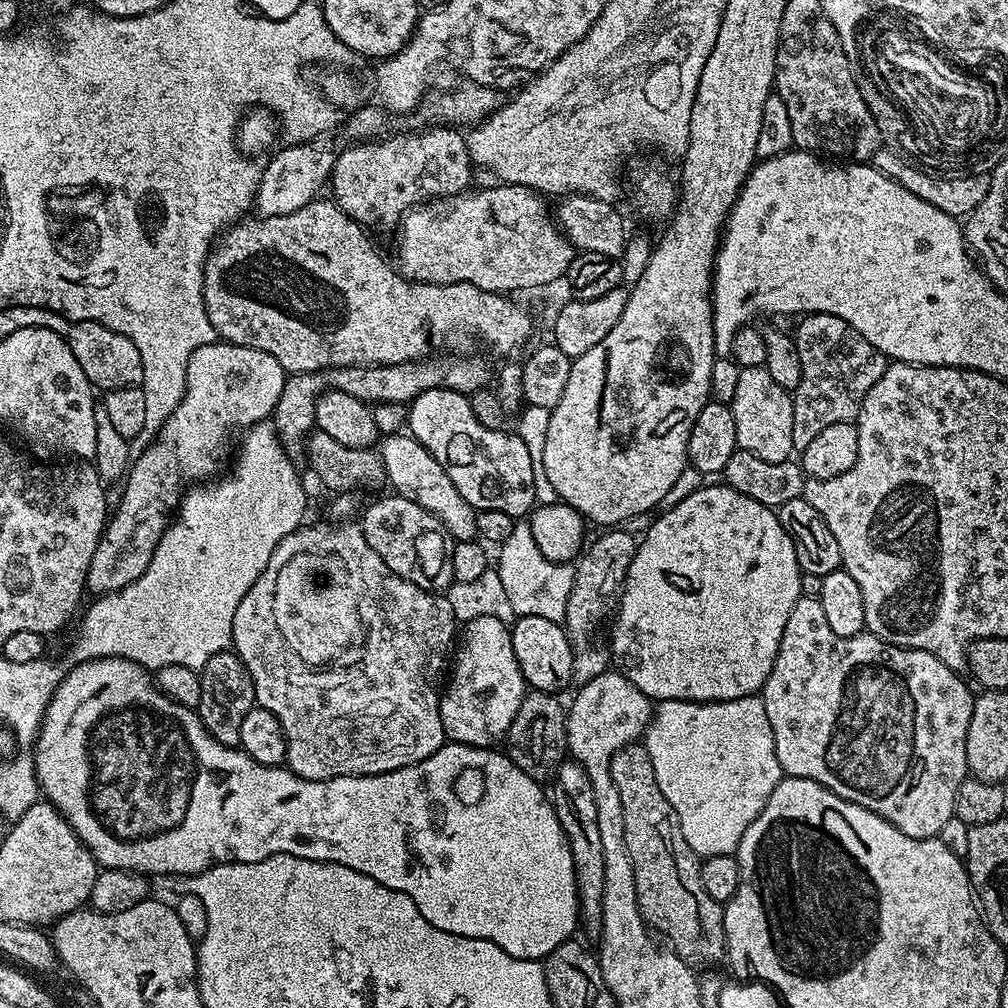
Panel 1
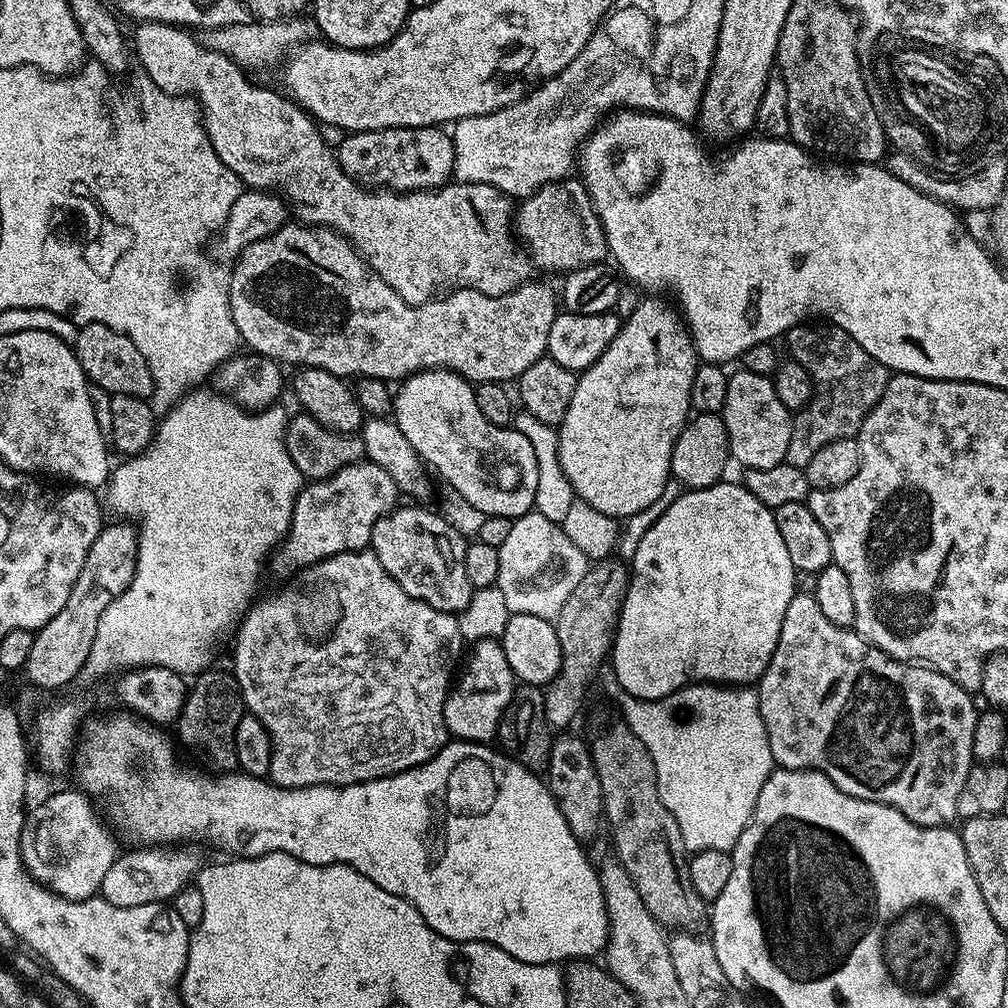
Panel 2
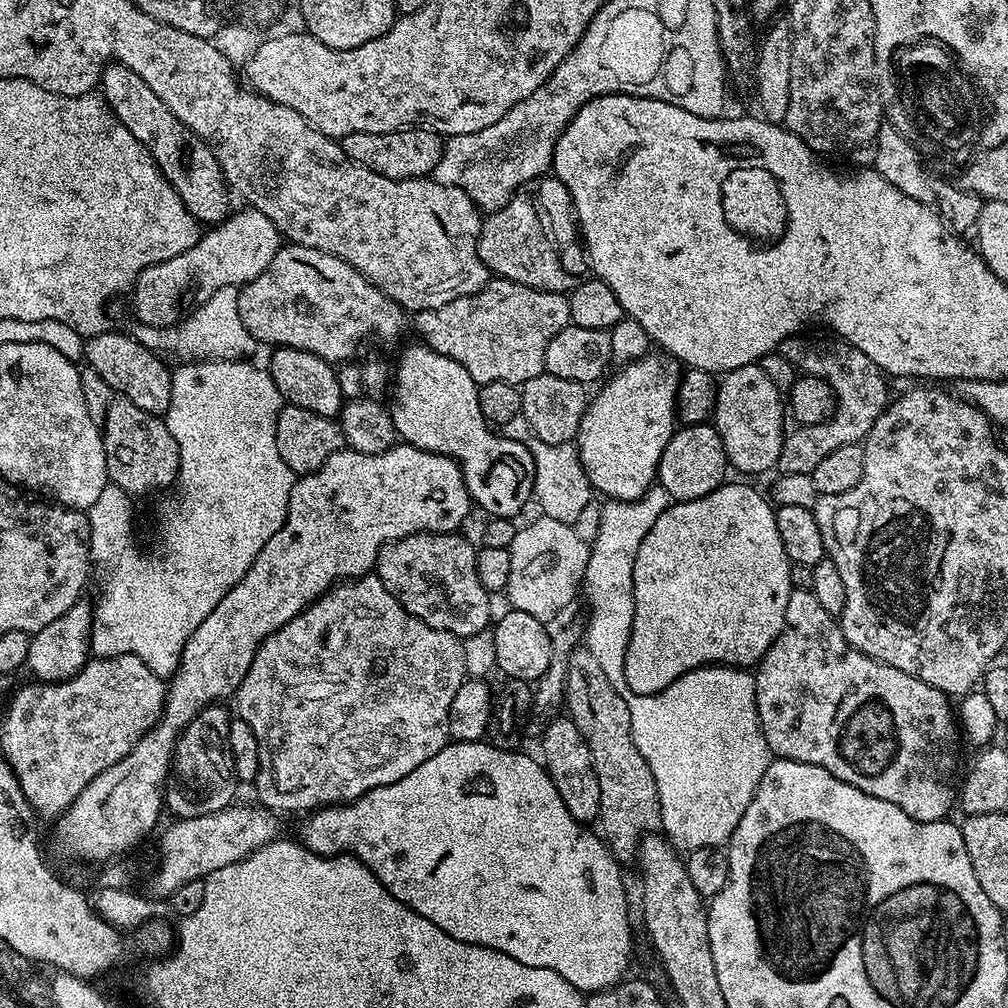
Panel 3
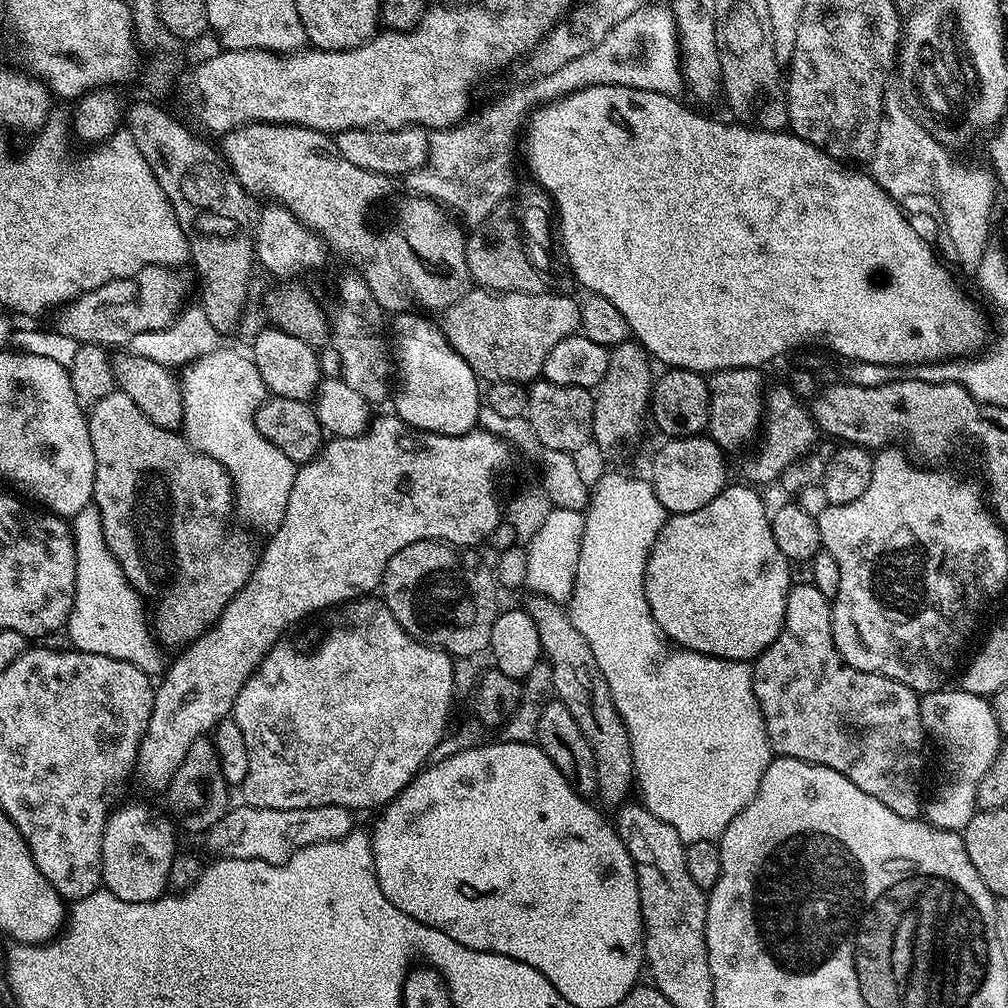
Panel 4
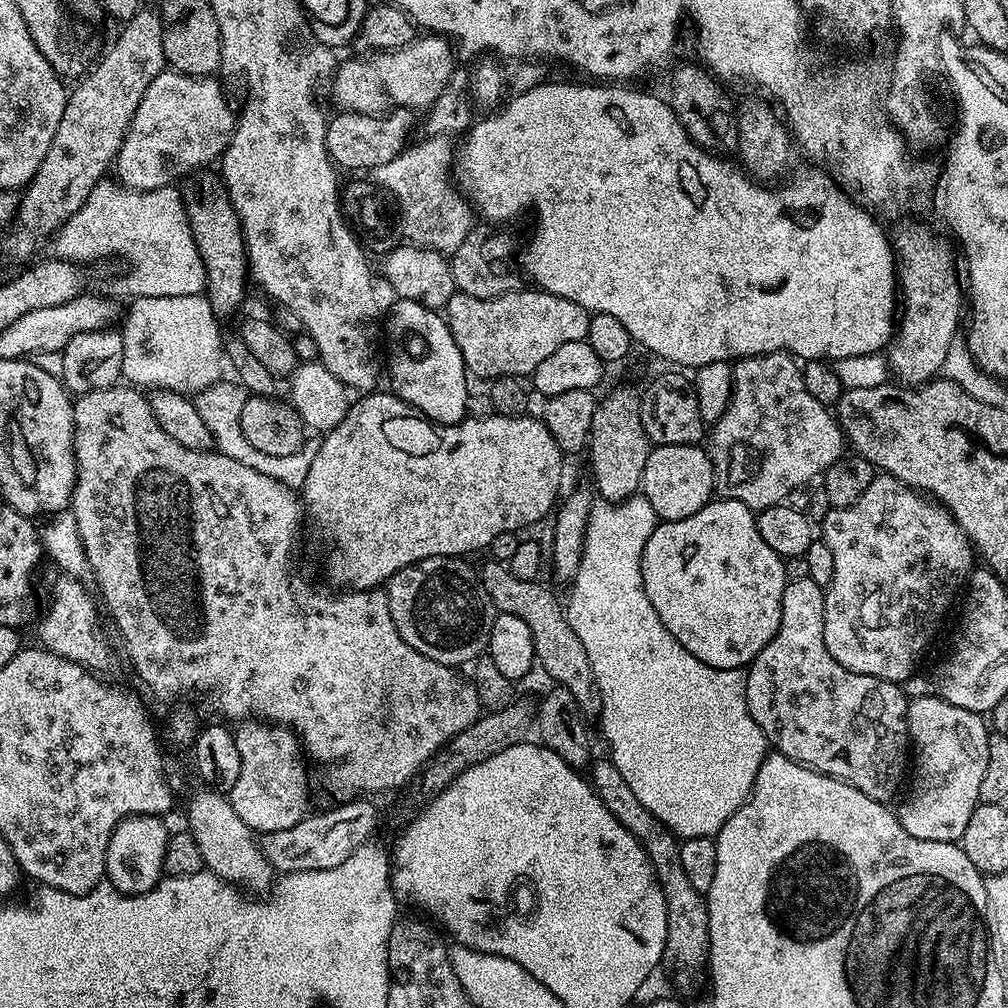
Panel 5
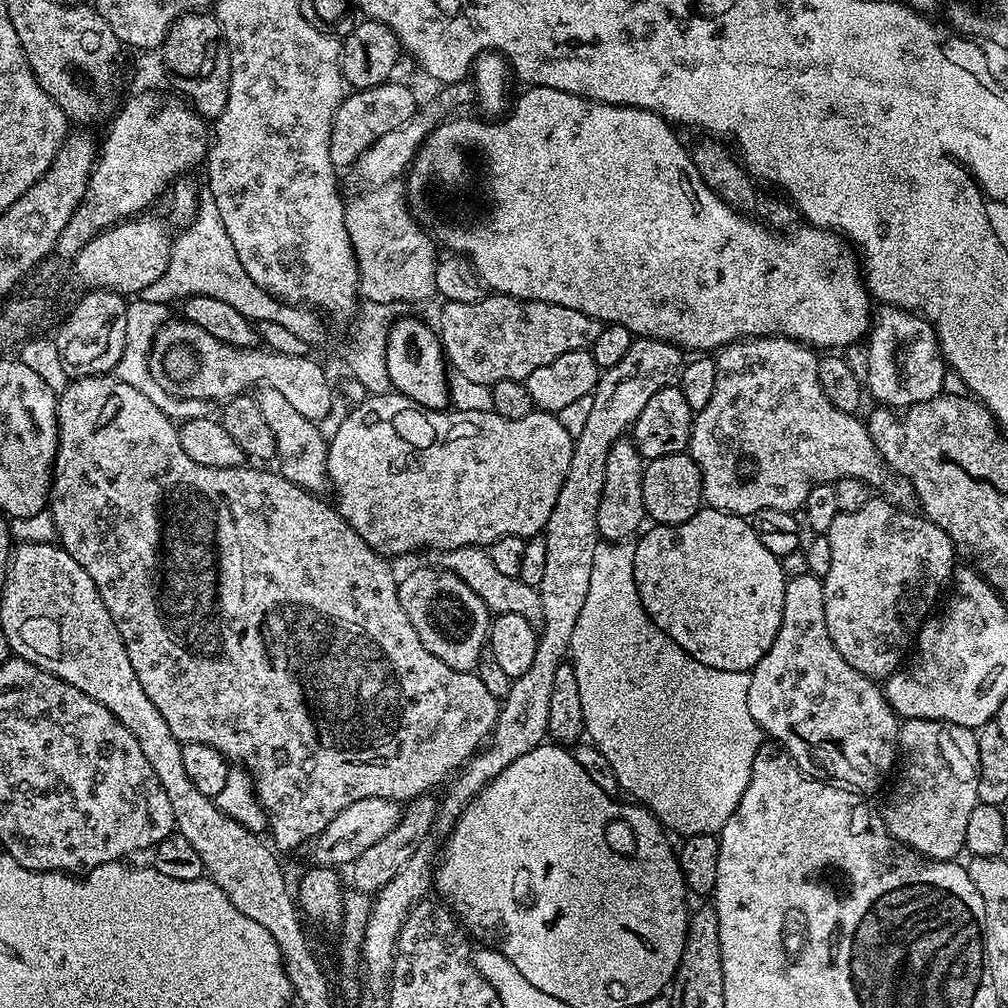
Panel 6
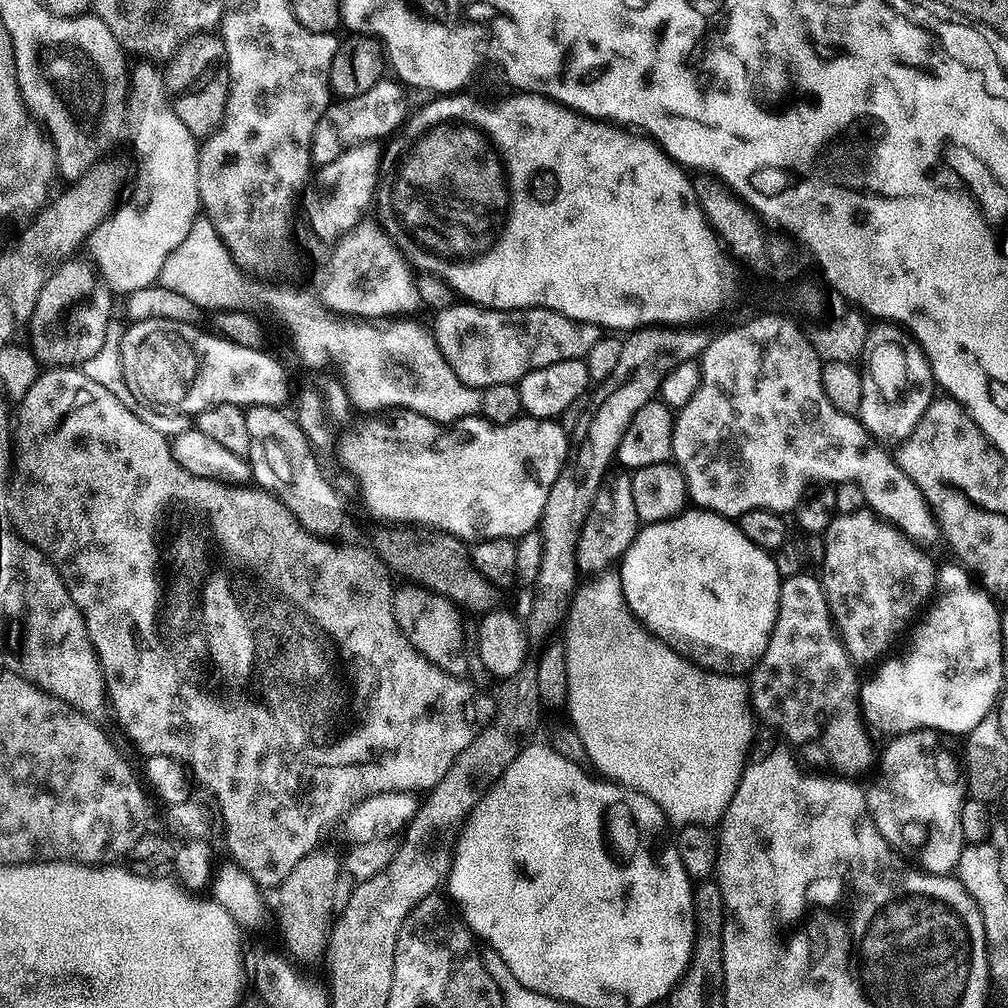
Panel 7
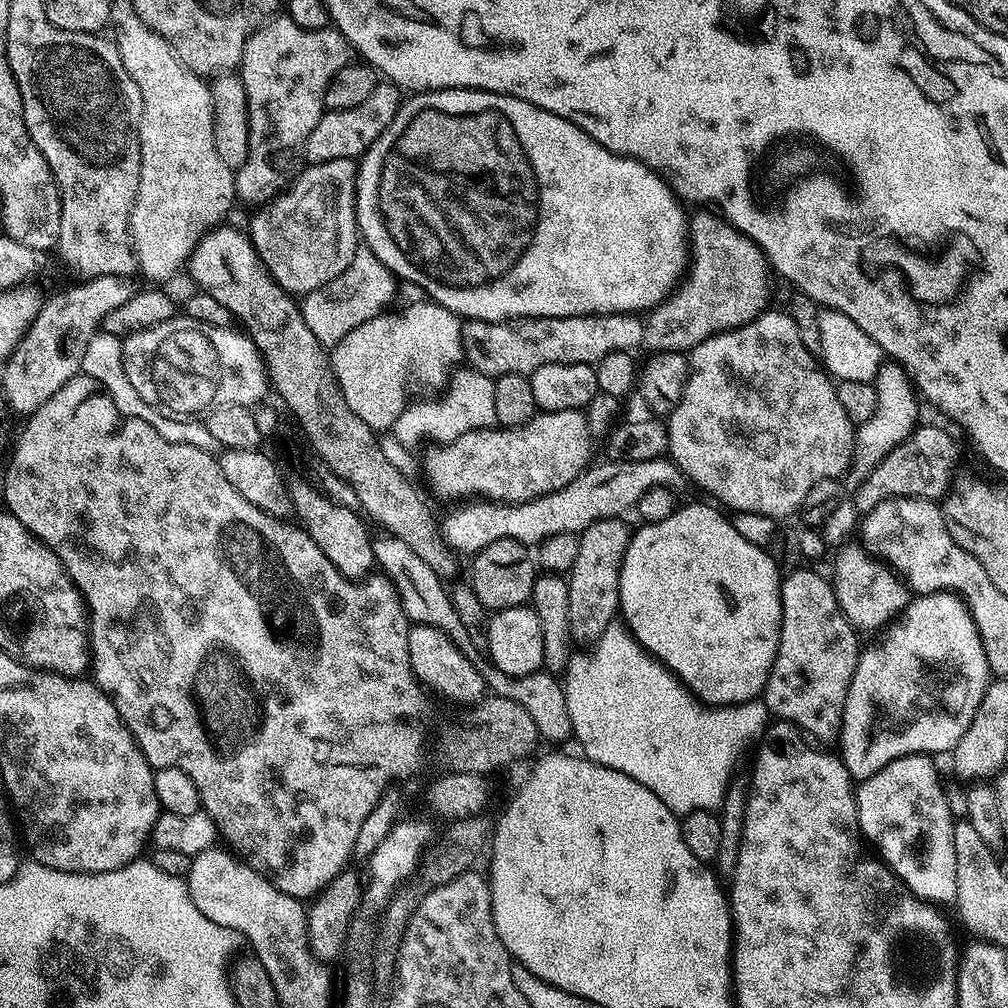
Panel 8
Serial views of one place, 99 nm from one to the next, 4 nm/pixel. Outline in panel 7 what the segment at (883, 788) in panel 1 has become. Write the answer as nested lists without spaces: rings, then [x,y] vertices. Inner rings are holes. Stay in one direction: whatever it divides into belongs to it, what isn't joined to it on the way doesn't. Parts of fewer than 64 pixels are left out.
[[[803,571],[794,578],[780,581],[778,618],[774,622],[766,654],[762,654],[750,673],[750,703],[753,713],[763,723],[765,720],[770,727],[777,728],[789,740],[789,745],[800,747],[801,757],[804,755],[812,764],[829,764],[832,767],[829,769],[841,777],[856,778],[859,772],[874,764],[872,744],[868,741],[870,734],[860,714],[861,681],[856,680],[858,668],[832,622],[824,588],[815,575],[808,575],[807,571]]]

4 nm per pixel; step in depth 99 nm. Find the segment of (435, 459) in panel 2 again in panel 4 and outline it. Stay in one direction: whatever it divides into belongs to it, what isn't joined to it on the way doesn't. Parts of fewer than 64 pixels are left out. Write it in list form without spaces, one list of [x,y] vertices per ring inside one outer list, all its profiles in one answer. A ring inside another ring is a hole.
[[[405,310],[395,313],[390,320],[390,343],[394,353],[394,368],[400,372],[400,385],[395,385],[396,398],[395,415],[399,416],[409,428],[417,432],[437,432],[443,436],[465,436],[477,427],[479,410],[482,405],[482,384],[476,372],[450,346],[444,337],[444,329],[419,311]]]

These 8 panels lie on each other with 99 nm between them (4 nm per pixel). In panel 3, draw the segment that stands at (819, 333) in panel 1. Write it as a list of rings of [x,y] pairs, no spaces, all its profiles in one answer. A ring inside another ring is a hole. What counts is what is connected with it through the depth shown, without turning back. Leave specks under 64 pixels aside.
[[[805,334],[788,336],[777,348],[784,358],[803,375],[822,378],[830,386],[836,398],[833,417],[820,423],[803,424],[794,428],[785,437],[782,454],[779,456],[777,471],[784,475],[808,474],[817,468],[823,458],[844,445],[863,443],[877,418],[890,403],[890,386],[879,366],[867,358],[862,350],[846,343],[836,336],[810,338]]]

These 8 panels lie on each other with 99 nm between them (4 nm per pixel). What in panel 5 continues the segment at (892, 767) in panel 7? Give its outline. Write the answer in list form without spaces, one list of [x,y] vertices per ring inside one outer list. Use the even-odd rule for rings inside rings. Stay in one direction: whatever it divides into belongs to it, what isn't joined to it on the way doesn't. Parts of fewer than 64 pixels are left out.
[[[913,696],[908,701],[908,739],[914,753],[914,763],[910,768],[910,784],[912,789],[903,797],[904,805],[898,808],[898,815],[906,834],[914,834],[914,838],[922,838],[930,842],[959,842],[964,837],[966,826],[970,822],[970,814],[974,814],[980,803],[980,787],[982,774],[986,770],[986,754],[988,753],[989,725],[979,712],[962,710],[962,706],[954,706],[954,702],[946,702],[937,696]]]

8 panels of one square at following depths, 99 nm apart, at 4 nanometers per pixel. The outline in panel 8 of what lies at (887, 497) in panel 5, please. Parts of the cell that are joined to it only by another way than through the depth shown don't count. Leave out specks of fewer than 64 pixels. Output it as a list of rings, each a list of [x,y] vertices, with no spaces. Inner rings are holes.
[[[845,543],[836,556],[830,579],[836,590],[838,606],[852,627],[861,633],[883,629],[904,611],[910,599],[910,589],[903,579],[883,560],[859,543]]]

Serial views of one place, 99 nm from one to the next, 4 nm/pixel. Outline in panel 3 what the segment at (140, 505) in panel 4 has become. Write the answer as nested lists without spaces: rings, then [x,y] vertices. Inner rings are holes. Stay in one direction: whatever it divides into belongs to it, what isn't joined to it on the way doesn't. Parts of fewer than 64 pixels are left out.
[[[113,395],[110,410],[106,410],[102,431],[109,481],[117,484],[123,492],[139,498],[143,492],[156,492],[159,488],[168,487],[171,489],[175,485],[180,469],[178,442],[174,442],[161,417],[134,406],[130,398]]]

